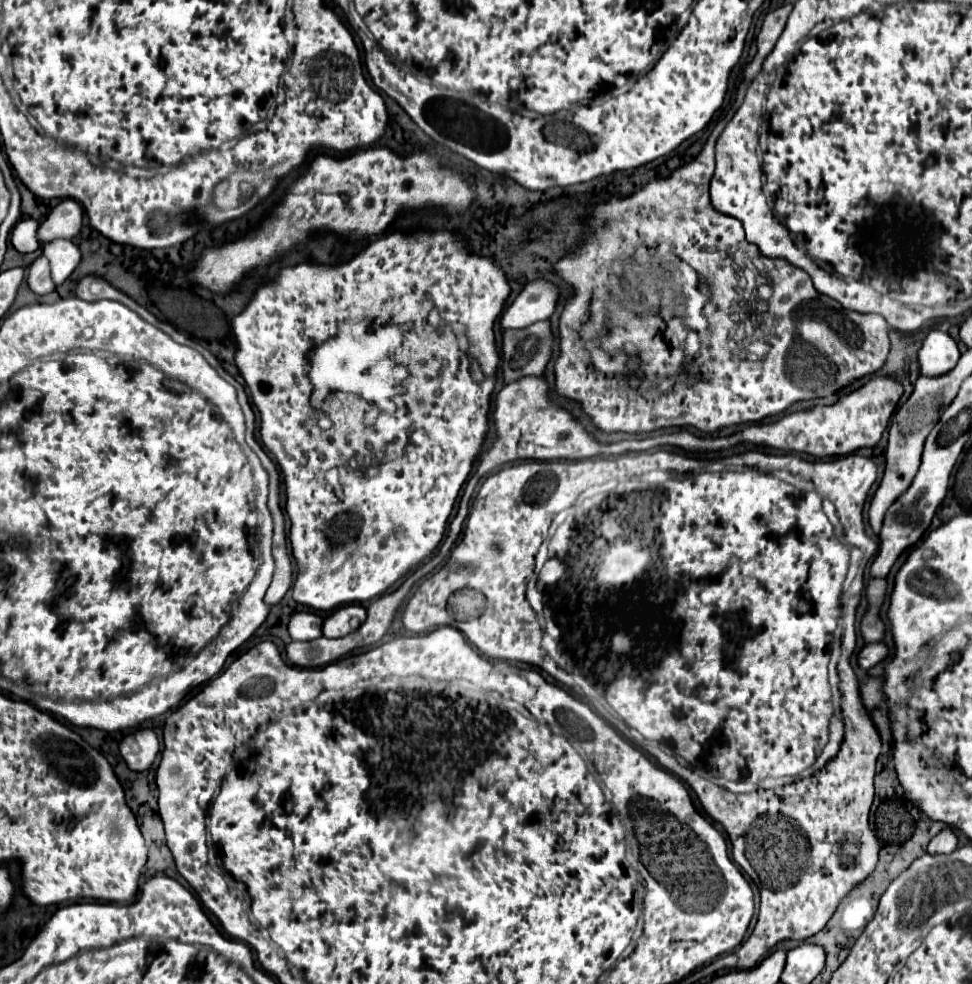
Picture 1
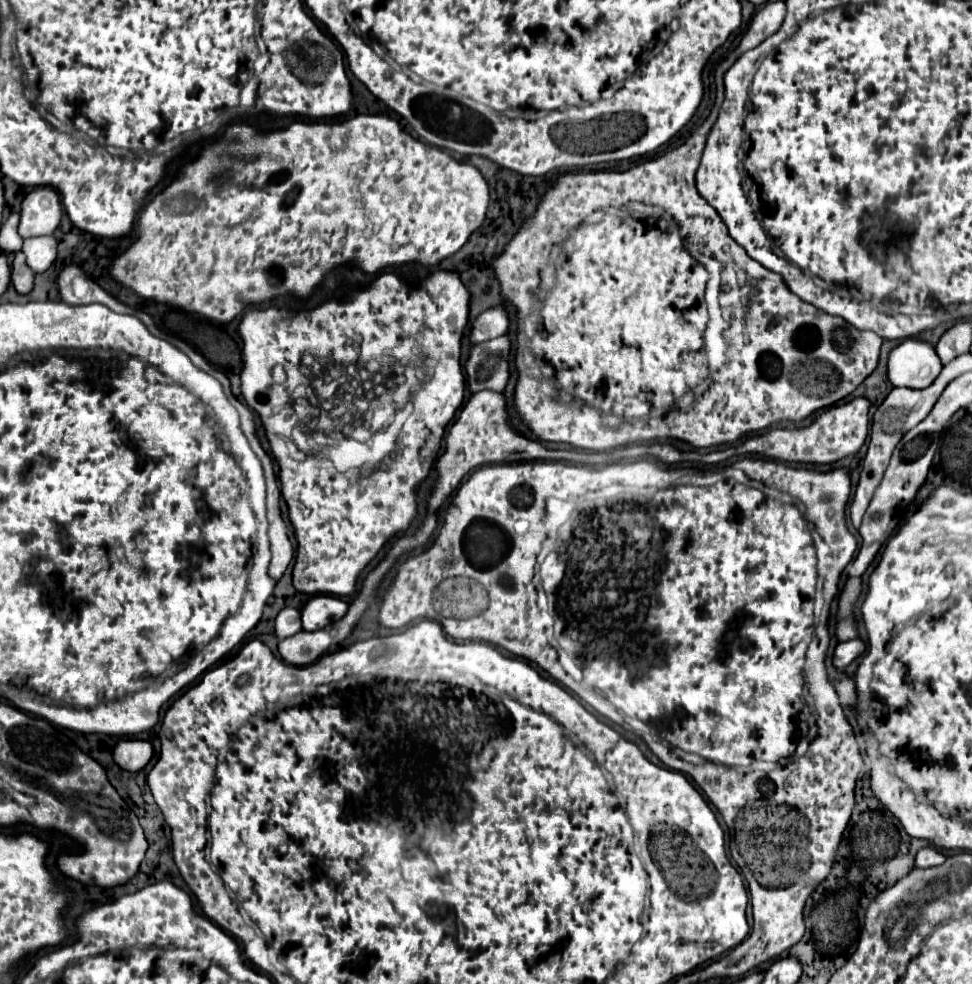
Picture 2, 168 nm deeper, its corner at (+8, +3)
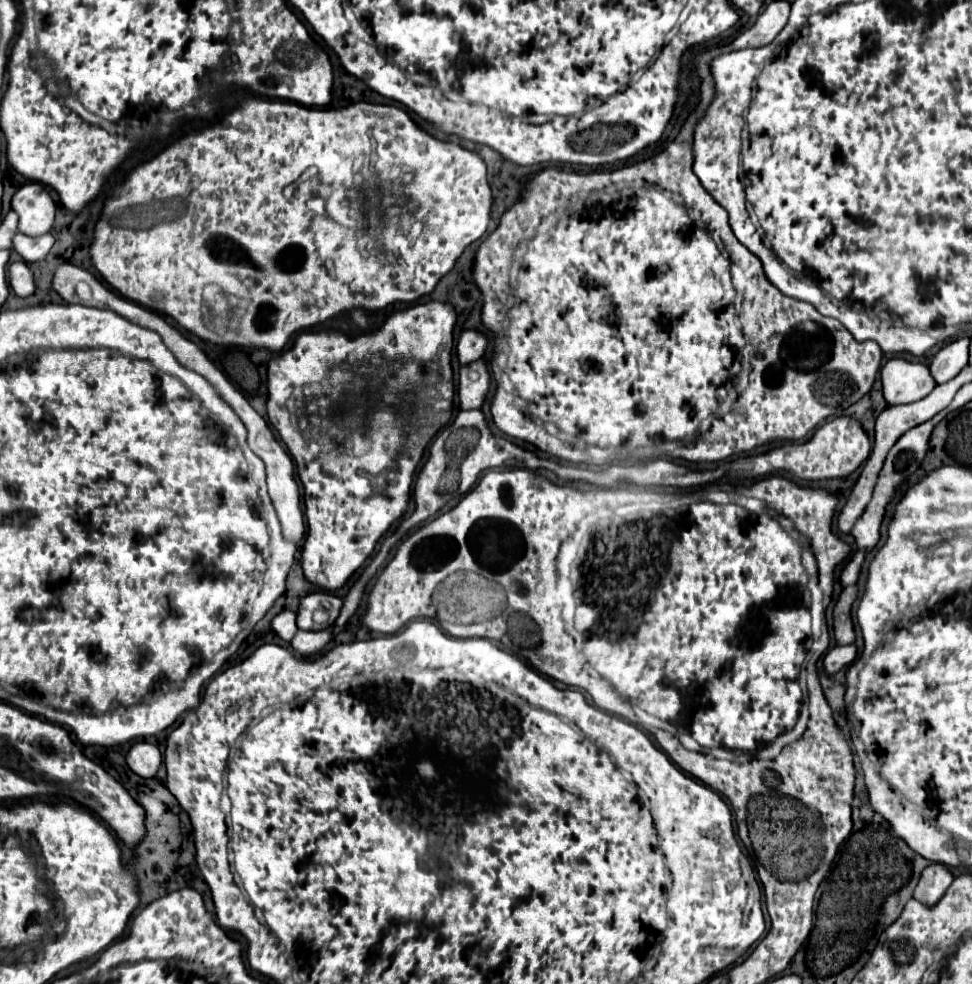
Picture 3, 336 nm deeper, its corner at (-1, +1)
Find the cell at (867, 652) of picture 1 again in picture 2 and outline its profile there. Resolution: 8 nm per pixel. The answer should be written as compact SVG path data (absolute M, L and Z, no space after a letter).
M860 640L840 642L840 644L834 648L832 664L834 664L836 668L844 668L844 666L848 666L856 656L860 656L862 652L864 652L864 642L860 642Z

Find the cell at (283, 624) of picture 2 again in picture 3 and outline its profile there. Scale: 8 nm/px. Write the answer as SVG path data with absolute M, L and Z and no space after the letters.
M285 610L285 612L277 614L277 616L273 618L271 626L273 626L273 630L275 630L285 642L291 642L293 636L295 636L295 632L299 632L299 628L297 628L297 614L295 614L293 610Z

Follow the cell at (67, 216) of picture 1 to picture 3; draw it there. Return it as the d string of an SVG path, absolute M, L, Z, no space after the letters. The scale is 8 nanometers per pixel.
M31 182L17 190L11 208L19 214L19 230L27 236L49 234L55 222L57 204L43 184Z

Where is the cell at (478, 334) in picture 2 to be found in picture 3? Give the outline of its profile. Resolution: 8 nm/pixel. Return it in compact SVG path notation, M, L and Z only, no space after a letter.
M465 330L457 342L457 356L461 364L469 364L477 358L481 358L487 350L489 338L481 334L479 330Z

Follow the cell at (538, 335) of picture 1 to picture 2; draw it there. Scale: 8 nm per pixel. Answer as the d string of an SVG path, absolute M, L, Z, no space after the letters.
M506 336L474 346L464 364L466 388L472 394L480 390L502 392L508 382L510 360L512 360L512 348Z

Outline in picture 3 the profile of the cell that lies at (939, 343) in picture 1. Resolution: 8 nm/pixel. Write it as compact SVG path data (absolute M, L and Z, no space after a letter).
M891 358L881 370L881 382L887 404L917 402L937 386L927 364L907 358Z

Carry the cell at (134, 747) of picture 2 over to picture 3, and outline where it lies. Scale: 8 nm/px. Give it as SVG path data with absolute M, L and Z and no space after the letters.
M137 742L127 752L127 766L141 778L153 778L161 766L161 752L149 742Z

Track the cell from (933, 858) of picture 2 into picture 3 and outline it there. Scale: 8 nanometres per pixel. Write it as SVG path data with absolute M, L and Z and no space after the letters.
M929 864L923 870L921 878L919 878L919 884L915 888L913 898L931 906L943 896L943 892L949 888L951 882L953 882L953 874L949 872L947 866L943 866L943 864Z

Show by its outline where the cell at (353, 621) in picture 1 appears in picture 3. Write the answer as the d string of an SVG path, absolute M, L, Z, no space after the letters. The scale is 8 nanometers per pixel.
M313 592L299 604L297 626L301 630L325 630L335 624L341 614L343 600L329 592Z

